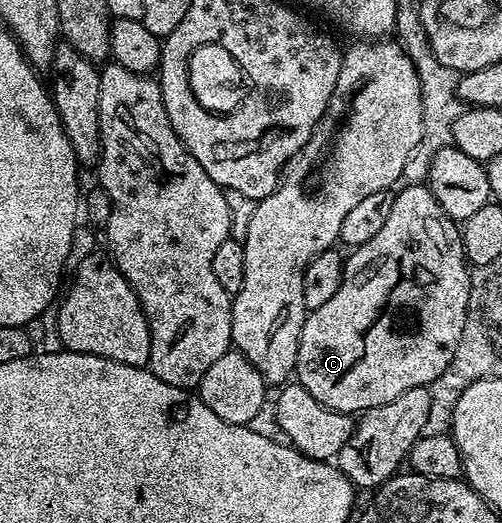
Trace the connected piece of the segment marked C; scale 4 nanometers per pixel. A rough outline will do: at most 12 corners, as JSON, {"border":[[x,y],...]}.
{"border":[[395,191],[305,317],[295,381],[359,416],[446,372],[461,227]]}

